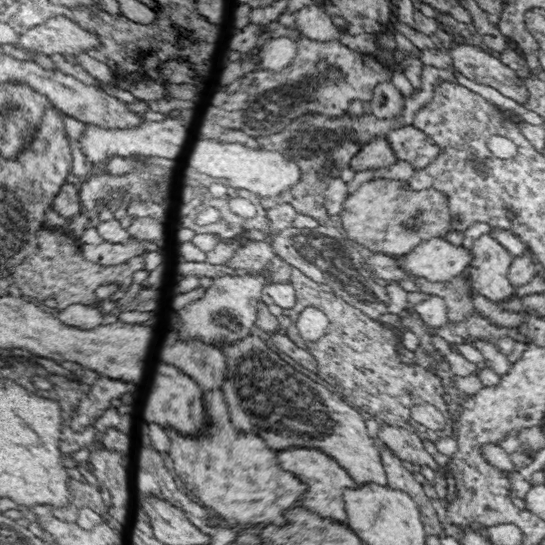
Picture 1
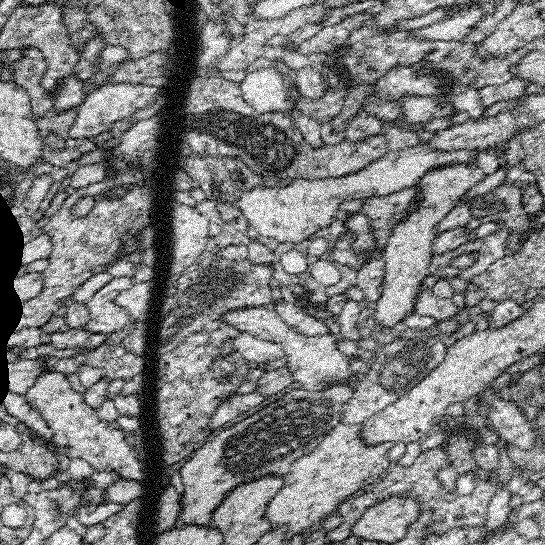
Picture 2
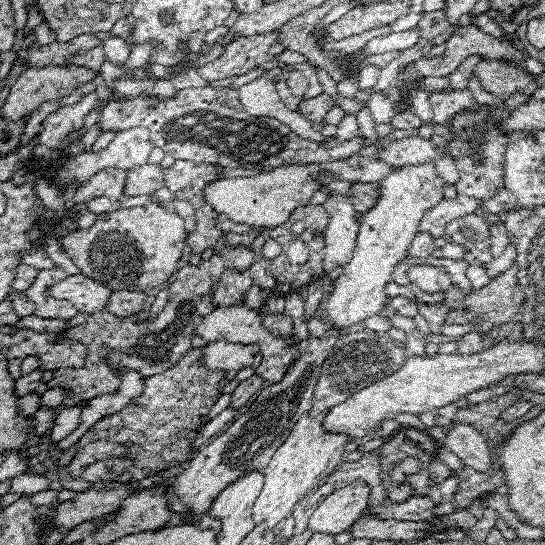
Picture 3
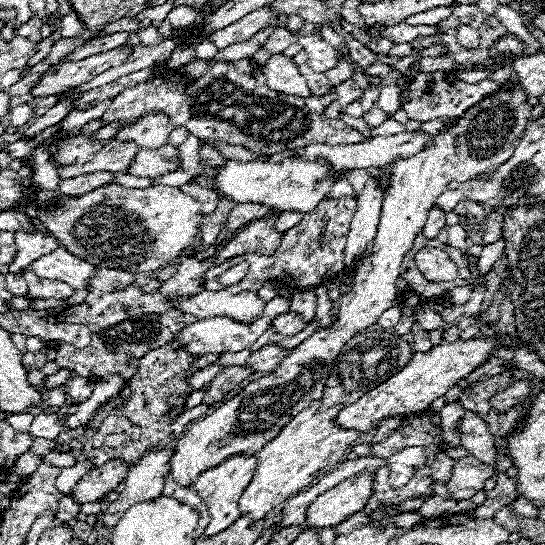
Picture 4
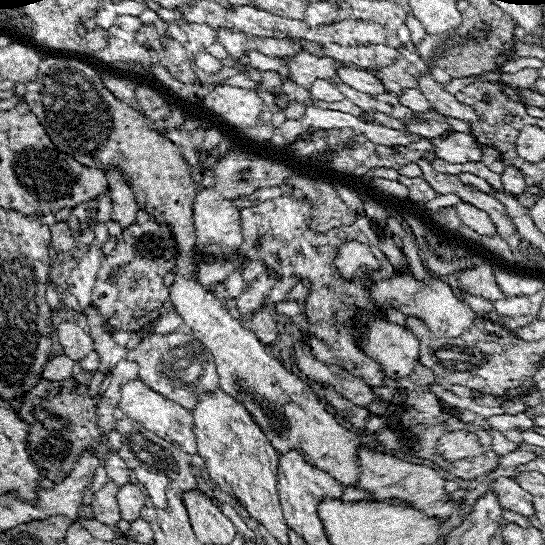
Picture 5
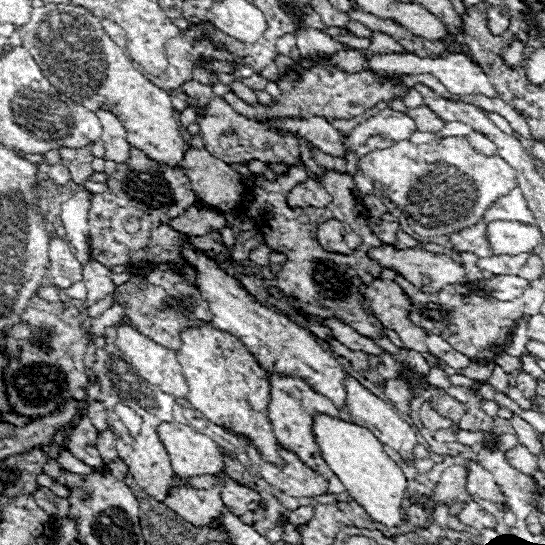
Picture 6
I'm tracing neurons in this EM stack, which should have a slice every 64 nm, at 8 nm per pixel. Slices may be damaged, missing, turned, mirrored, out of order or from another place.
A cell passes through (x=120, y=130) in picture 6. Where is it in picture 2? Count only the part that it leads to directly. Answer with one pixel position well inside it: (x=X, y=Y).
(x=445, y=242)

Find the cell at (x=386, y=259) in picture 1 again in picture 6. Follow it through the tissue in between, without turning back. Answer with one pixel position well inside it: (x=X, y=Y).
(x=471, y=240)

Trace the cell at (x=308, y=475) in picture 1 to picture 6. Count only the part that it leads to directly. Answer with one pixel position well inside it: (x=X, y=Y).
(x=293, y=405)

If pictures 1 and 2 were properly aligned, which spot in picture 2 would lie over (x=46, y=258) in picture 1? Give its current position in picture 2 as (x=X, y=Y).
(x=542, y=248)

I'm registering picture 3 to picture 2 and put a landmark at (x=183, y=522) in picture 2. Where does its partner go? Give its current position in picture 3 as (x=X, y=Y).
(x=169, y=530)

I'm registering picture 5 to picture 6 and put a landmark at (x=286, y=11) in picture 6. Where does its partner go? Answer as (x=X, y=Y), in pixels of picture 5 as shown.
(x=285, y=94)

